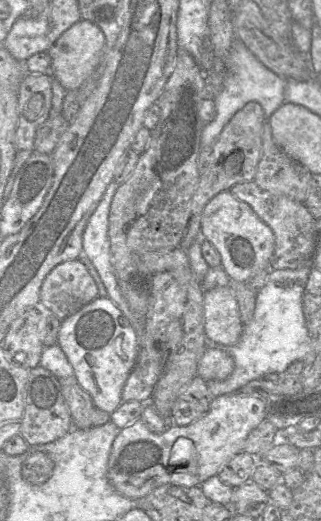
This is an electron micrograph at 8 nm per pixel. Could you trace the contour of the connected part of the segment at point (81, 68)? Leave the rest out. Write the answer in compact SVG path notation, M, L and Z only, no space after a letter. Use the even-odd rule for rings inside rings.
M81 19L64 32L48 51L52 62L50 74L65 90L79 89L99 66L106 51L106 39L102 30L94 23Z

